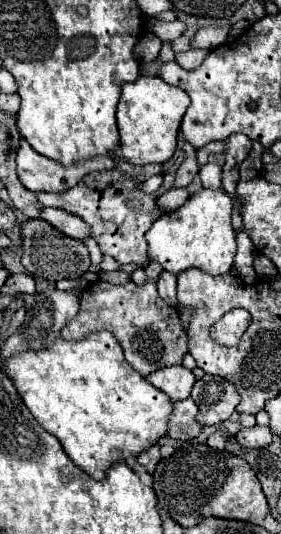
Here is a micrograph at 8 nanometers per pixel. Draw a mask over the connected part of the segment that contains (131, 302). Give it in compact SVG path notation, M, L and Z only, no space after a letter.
M150 264L146 268L148 282L144 286L136 286L134 282L128 282L124 286L114 286L104 280L98 280L92 286L88 286L80 294L80 312L62 330L62 338L80 340L90 332L106 330L114 334L114 338L120 342L126 362L142 376L148 376L170 364L182 364L182 356L188 352L188 336L180 326L178 310L168 306L158 296L156 278L160 276L160 272L162 266Z

